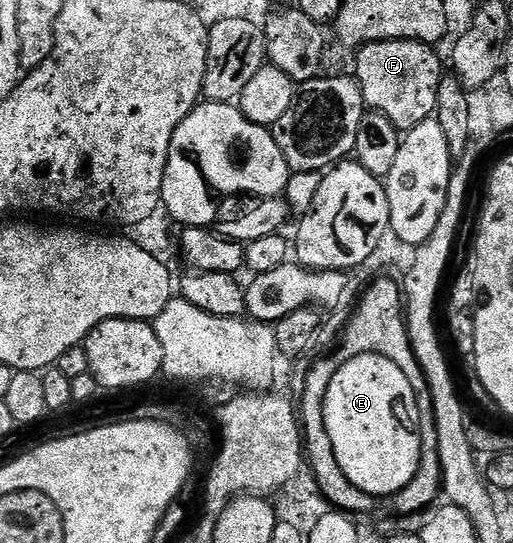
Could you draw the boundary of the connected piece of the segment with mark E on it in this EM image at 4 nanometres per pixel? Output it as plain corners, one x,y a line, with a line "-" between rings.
364,353
352,357
349,361
341,361
335,371
331,385
327,389
323,419
327,434
331,437
333,456
338,460
343,475
359,489
371,497
392,499
396,493
403,491
419,469
420,461
420,419
422,410
417,409
419,396
412,391
411,383
391,363
391,359
383,359
381,355

